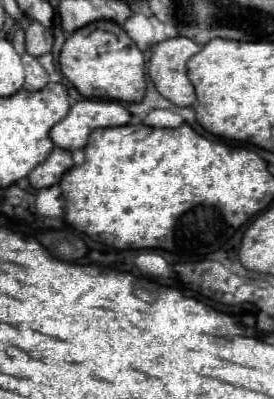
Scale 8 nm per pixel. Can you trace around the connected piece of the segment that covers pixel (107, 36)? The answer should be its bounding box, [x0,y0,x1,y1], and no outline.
[59,20,145,102]

